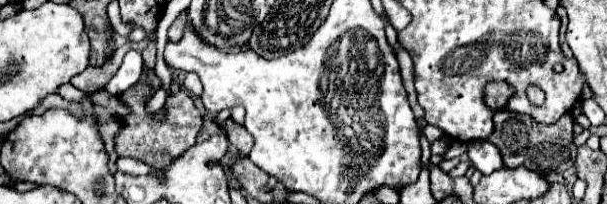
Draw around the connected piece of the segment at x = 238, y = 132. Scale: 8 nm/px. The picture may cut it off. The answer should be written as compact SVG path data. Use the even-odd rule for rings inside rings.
M224 121L224 123L218 123L218 125L224 125L228 129L228 139L230 143L238 149L238 159L244 159L250 155L250 149L254 145L254 137L246 133L246 129L242 125L238 125L236 121Z

